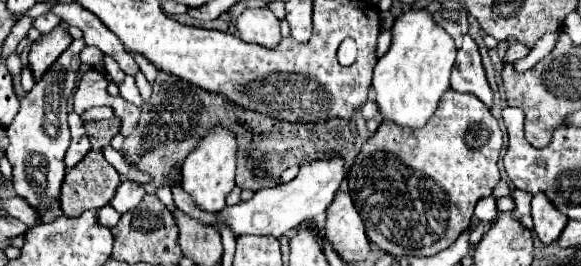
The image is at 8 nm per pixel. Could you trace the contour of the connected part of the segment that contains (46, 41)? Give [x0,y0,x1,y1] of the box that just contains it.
[29,28,73,80]

